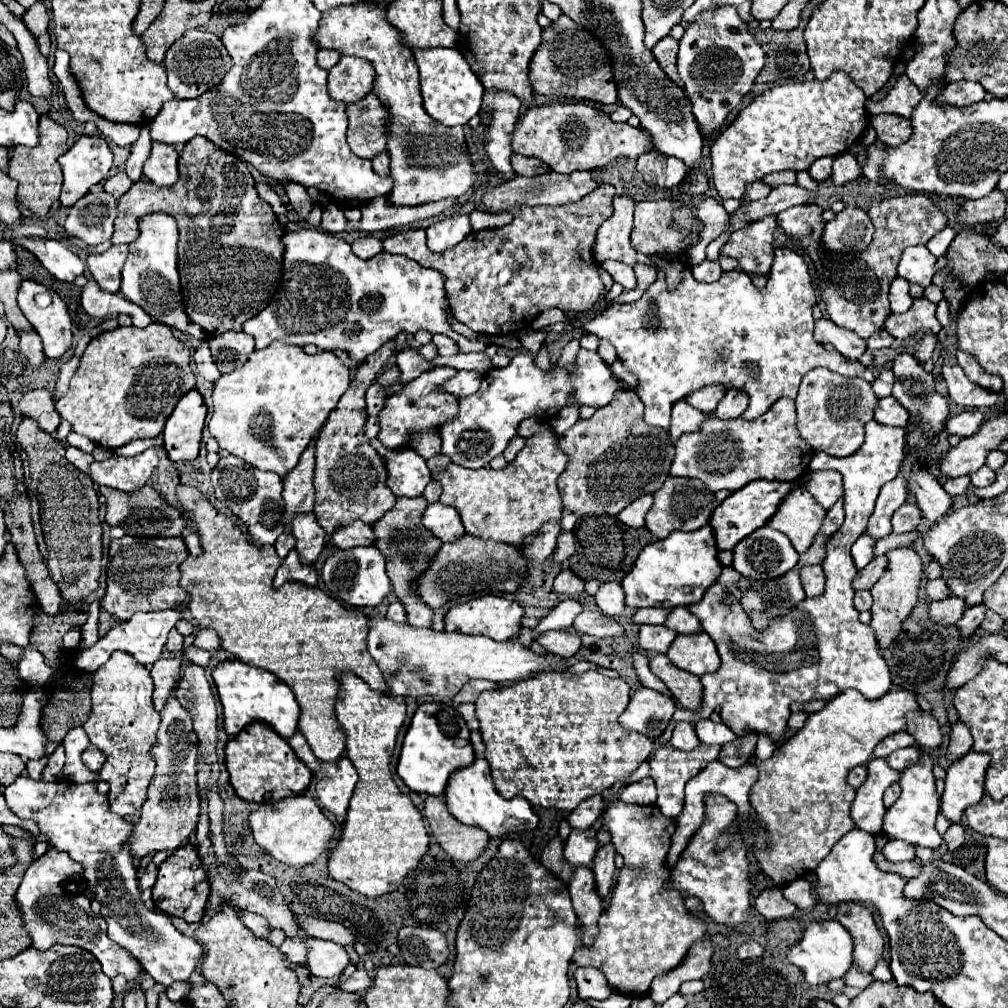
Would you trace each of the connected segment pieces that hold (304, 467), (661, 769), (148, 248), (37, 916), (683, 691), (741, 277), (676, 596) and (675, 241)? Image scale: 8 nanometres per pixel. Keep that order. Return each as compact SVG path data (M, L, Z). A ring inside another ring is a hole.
M313 444L301 454L299 464L283 480L283 500L285 500L285 524L291 522L295 514L313 512L315 490L313 490Z
M699 744L697 748L693 748L693 752L679 752L677 748L673 746L663 746L659 748L651 758L649 758L649 766L651 766L651 778L655 780L657 784L657 792L659 792L659 798L657 798L657 806L659 810L667 816L667 818L677 818L681 808L683 808L683 788L685 784L697 776L705 764L717 760L717 754L719 754L719 748L717 746L709 746L709 744Z
M149 214L141 220L139 230L141 234L137 242L129 244L129 258L121 272L121 294L133 304L141 306L153 318L153 322L167 324L193 338L205 340L207 332L189 320L183 306L181 280L177 272L177 222L169 214Z
M49 848L41 858L33 860L27 868L23 882L17 890L17 904L25 922L29 936L33 938L33 948L47 950L53 944L79 946L89 950L103 966L103 972L109 978L121 974L130 983L137 982L142 967L125 948L117 946L107 936L107 924L101 916L95 916L91 910L91 900L87 896L87 888L83 888L83 880L79 876L81 866L75 864L69 854L57 852ZM109 950L109 952L105 952Z
M653 654L649 662L651 662L651 670L667 684L667 688L671 690L679 706L691 708L691 710L699 708L701 692L703 692L699 676L679 670L667 656L661 656L661 654Z
M779 248L781 256L789 256L789 262L775 262L775 284L767 284L765 288L755 288L751 284L749 274L743 271L732 270L724 272L711 284L695 282L691 276L691 270L685 270L685 280L677 286L675 292L669 292L665 286L665 276L661 270L657 270L657 280L647 288L641 300L633 304L621 304L611 306L603 310L593 320L585 322L583 328L599 338L607 338L623 362L627 372L633 372L637 376L637 396L645 404L645 422L649 426L659 426L663 430L669 430L669 414L671 404L685 398L687 394L699 390L701 386L721 382L731 388L745 390L749 394L749 406L743 414L743 418L753 420L767 412L775 400L781 396L795 398L799 382L805 372L817 366L825 366L837 374L843 376L859 376L867 382L875 380L875 374L859 364L857 360L845 360L839 352L827 352L819 342L813 340L813 316L811 306L817 302L807 262L801 254L797 254L793 248ZM649 302L657 302L657 316L659 316L659 328L657 332L651 332L645 328L643 320L647 318Z
M709 526L697 532L671 532L665 540L647 544L637 556L633 568L623 578L621 586L625 592L625 604L631 608L647 606L689 606L701 600L705 588L709 588L721 572L717 560L717 546L713 530Z
M646 200L639 202L634 211L631 244L641 254L679 254L683 244L679 230L671 224L673 200Z

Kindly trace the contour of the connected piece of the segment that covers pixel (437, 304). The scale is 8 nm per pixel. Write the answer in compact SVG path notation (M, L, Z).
M299 228L299 230L285 230L283 234L283 246L285 246L285 252L283 252L283 278L281 278L281 284L277 288L277 292L283 292L279 296L279 300L271 302L263 312L259 312L255 318L251 318L247 324L243 324L243 330L247 334L251 334L255 338L255 344L257 348L265 348L269 346L273 340L281 340L281 342L289 342L289 344L295 344L295 346L305 346L305 344L315 344L319 350L345 350L355 362L363 362L369 354L373 354L375 350L379 350L387 340L395 338L401 330L409 332L409 334L415 334L417 330L427 330L431 334L445 334L449 336L451 340L457 342L460 353L470 352L482 352L489 345L486 335L477 334L475 338L467 338L459 332L453 330L453 326L449 324L447 316L449 316L449 296L445 292L445 276L441 272L437 272L435 268L425 268L421 264L417 264L415 260L407 258L407 256L399 256L399 254L389 254L389 252L379 252L377 256L369 258L369 260L361 260L357 258L353 252L351 252L351 244L347 244L343 238L337 238L329 232L323 232L323 230L315 230L315 228Z

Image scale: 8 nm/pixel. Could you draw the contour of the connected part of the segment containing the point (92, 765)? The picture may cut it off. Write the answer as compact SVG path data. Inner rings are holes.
M89 746L85 752L83 752L83 762L85 762L85 766L89 768L89 770L99 770L101 766L103 766L103 762L105 762L105 754L97 748L97 746Z

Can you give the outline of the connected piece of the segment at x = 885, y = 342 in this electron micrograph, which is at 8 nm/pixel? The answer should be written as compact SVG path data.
M881 330L881 332L873 332L873 336L867 340L867 348L869 348L869 350L889 348L891 344L893 344L893 336L887 334L885 330Z

